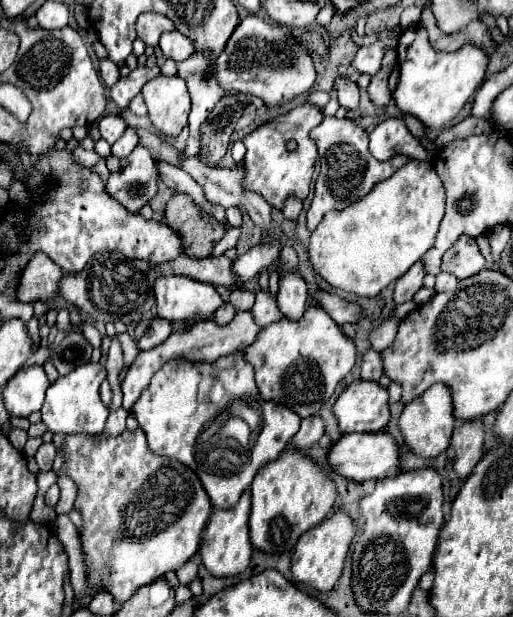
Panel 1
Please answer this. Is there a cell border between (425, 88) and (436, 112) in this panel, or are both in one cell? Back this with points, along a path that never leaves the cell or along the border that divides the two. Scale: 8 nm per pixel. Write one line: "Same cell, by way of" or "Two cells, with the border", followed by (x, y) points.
Same cell, by way of (433, 98)

